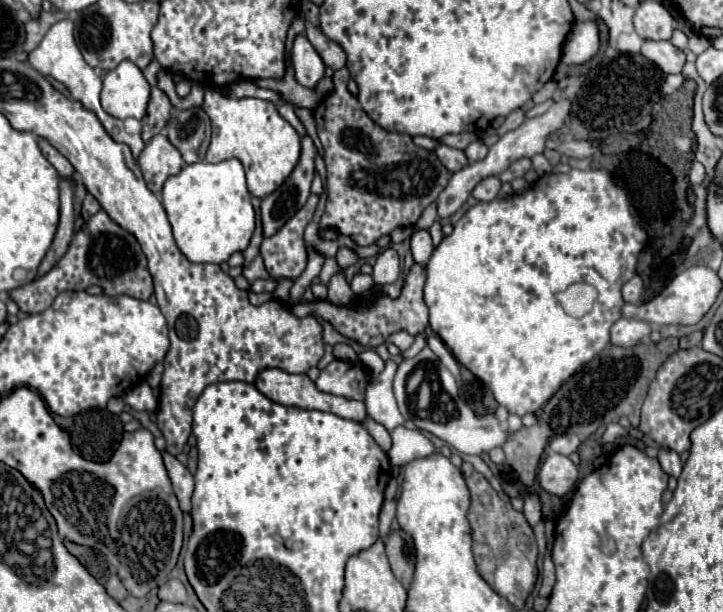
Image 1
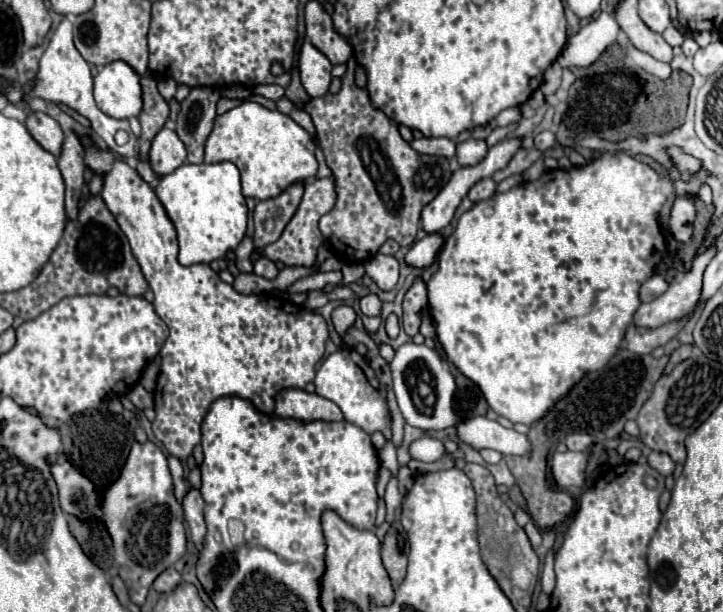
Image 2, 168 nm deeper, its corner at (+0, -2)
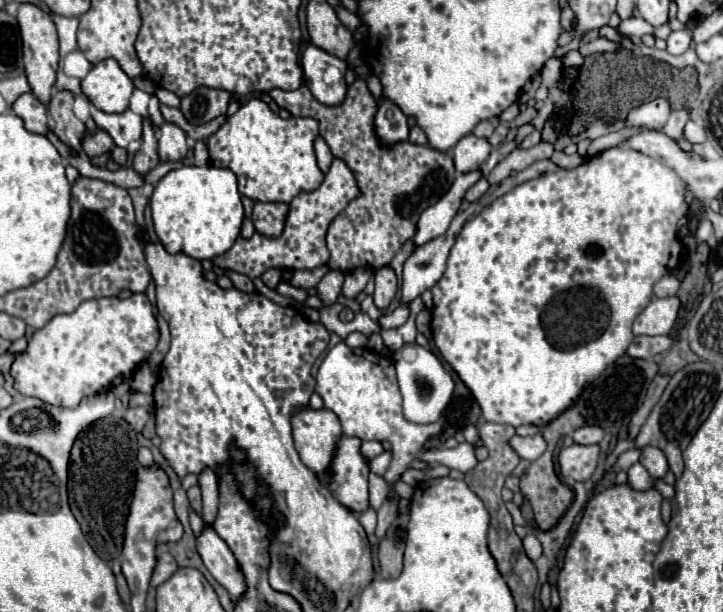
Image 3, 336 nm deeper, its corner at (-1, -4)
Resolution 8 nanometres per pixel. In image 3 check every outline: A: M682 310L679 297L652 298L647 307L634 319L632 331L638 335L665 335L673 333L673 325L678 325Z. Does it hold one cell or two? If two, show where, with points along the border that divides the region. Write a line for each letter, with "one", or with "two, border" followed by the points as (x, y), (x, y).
A: one

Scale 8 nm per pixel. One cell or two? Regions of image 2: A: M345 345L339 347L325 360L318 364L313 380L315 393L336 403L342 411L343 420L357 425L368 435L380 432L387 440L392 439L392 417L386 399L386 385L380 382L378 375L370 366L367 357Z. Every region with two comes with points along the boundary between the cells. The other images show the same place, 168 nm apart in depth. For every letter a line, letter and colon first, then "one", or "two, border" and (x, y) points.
A: one

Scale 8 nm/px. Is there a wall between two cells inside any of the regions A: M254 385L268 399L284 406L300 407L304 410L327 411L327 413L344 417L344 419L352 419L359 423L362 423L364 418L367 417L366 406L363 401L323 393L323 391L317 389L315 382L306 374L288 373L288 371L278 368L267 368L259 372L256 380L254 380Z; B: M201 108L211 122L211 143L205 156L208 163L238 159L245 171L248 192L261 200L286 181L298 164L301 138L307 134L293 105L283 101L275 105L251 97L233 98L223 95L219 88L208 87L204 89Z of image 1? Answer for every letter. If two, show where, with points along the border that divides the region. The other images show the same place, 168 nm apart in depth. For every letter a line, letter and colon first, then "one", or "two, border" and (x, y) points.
A: one
B: two, border (277, 105), (277, 111), (301, 137)

